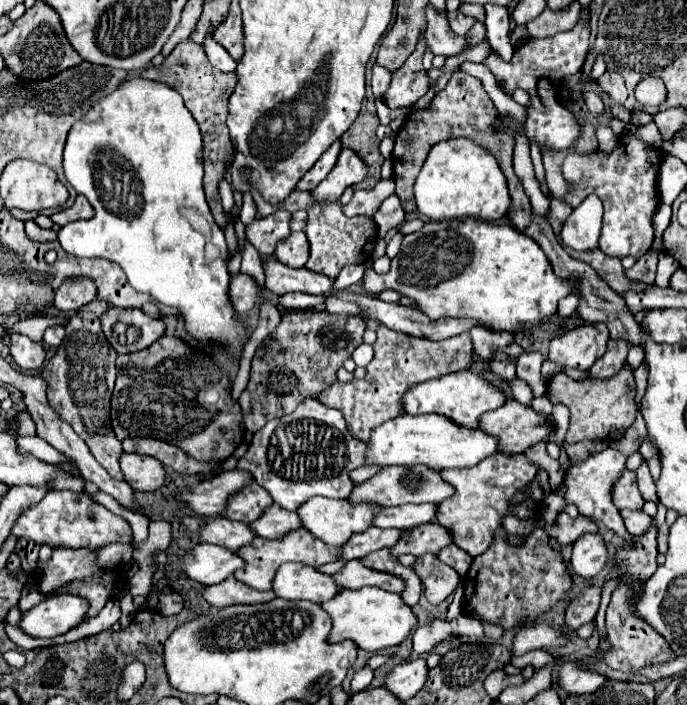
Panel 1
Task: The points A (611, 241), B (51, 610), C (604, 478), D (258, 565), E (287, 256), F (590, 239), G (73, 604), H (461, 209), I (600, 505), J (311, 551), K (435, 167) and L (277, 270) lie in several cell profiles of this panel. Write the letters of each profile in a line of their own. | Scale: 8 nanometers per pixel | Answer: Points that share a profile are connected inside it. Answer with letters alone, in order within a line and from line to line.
A
B G
C I
D J
E
F
H K
L

